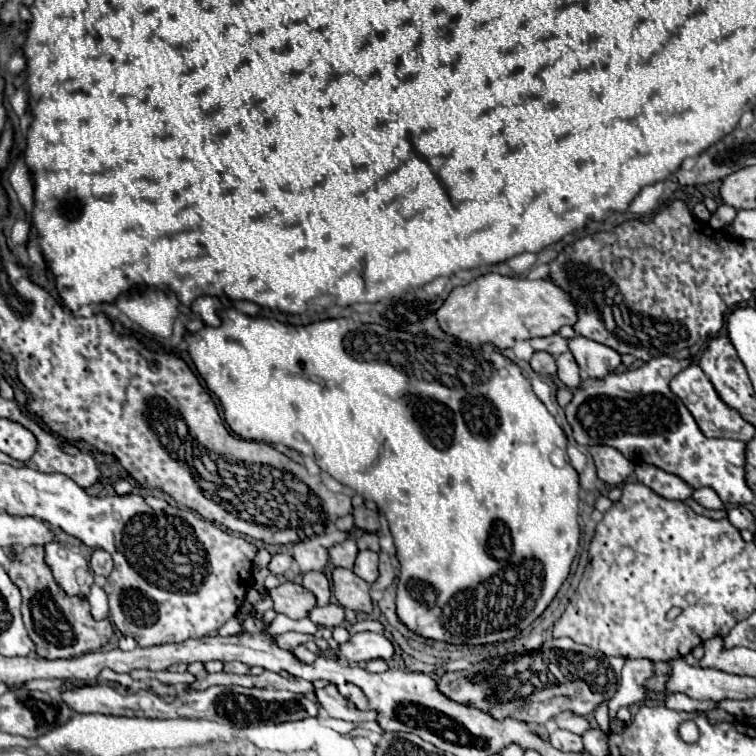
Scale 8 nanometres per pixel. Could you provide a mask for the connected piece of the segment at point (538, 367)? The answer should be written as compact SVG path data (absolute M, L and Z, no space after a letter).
M535 352L535 354L531 356L529 364L531 364L531 368L533 368L537 374L541 374L541 376L555 376L555 372L557 372L555 358L553 358L551 354L547 354L547 352Z

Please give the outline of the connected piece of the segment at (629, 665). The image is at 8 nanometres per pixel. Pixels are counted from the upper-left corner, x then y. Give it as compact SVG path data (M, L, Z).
M647 658L641 660L627 660L623 666L623 676L621 676L621 686L617 694L609 700L609 716L613 718L621 706L631 706L631 704L641 704L645 702L645 686L643 682L651 678L653 674L653 662Z

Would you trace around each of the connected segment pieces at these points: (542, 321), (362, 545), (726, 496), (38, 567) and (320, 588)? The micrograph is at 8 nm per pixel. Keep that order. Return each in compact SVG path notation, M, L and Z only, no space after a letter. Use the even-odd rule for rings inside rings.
M483 274L465 286L453 288L449 292L449 296L445 298L445 302L441 304L441 308L435 310L435 318L443 332L447 332L467 344L473 344L473 346L489 342L489 344L497 346L499 350L513 348L513 344L519 340L551 336L561 326L565 326L565 324L573 326L577 320L571 298L563 290L559 290L555 284L551 284L549 280L527 280L527 278L519 278L519 276L501 276L501 274Z
M363 532L363 534L357 538L357 546L359 546L359 550L375 550L375 552L379 552L377 534L373 534L373 532Z
M659 356L655 360L649 360L637 370L627 370L621 374L607 374L605 378L593 380L583 378L579 388L575 390L573 400L565 406L565 418L569 426L573 428L573 438L581 446L593 446L593 444L607 444L617 448L627 460L635 464L653 464L669 474L679 476L683 482L687 482L691 488L703 488L709 486L717 492L717 496L727 504L751 504L755 502L755 496L751 488L745 482L745 444L731 438L707 438L699 430L695 418L685 408L685 404L671 392L669 380L679 374L683 368L687 368L691 360L675 360L669 356Z
M43 546L17 550L13 556L9 556L7 572L23 594L23 622L37 646L39 656L49 660L77 658L87 652L101 650L101 646L107 644L107 640L113 636L111 622L107 618L95 620L89 612L87 600L79 600L79 596L67 596L67 592L63 592L63 588L55 584L55 578L45 564Z
M305 572L303 574L303 588L307 588L317 598L317 606L329 604L331 584L323 572Z

